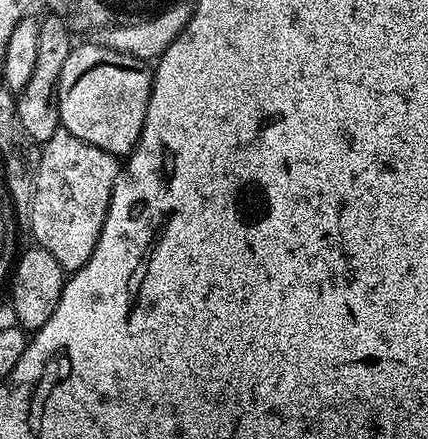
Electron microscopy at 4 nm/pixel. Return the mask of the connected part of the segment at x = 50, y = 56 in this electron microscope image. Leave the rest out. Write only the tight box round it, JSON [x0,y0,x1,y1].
[17,16,72,143]

